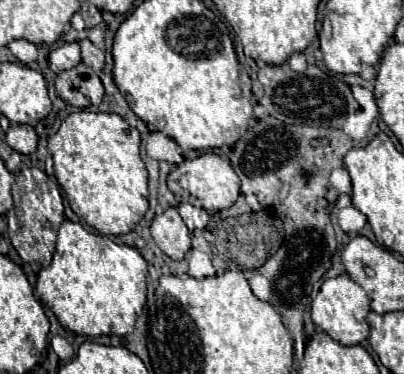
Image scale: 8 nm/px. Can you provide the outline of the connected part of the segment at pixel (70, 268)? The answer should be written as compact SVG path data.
M64 221L58 231L56 253L52 263L38 273L34 286L35 294L40 297L56 315L56 319L70 331L78 335L128 335L134 331L136 319L146 303L146 275L148 263L144 257L128 245L114 243L106 235L90 233L80 223Z

